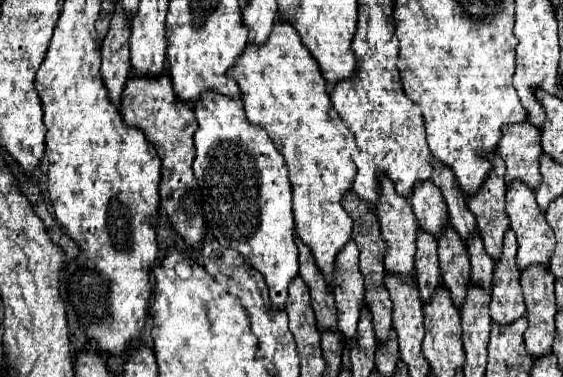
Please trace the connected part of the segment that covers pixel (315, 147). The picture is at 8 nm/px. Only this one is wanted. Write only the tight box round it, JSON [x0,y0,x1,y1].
[231,19,357,283]

